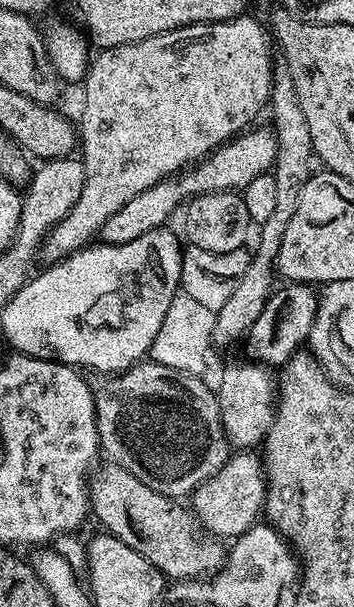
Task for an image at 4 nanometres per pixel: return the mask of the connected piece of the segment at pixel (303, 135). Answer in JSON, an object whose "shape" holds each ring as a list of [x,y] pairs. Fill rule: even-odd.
{"shape":[[[278,51],[274,55],[272,61],[271,80],[269,115],[271,114],[273,118],[273,124],[271,124],[271,126],[274,136],[278,140],[279,146],[276,154],[276,163],[273,167],[273,173],[277,180],[276,210],[274,210],[272,215],[269,216],[269,219],[263,222],[258,229],[256,240],[258,238],[258,234],[259,238],[257,240],[255,254],[253,250],[253,255],[248,259],[245,276],[243,276],[238,282],[237,288],[233,290],[233,295],[229,296],[228,300],[226,300],[225,304],[222,305],[219,311],[216,311],[213,340],[213,344],[216,347],[231,346],[237,341],[240,343],[245,337],[247,337],[253,324],[255,324],[257,322],[257,318],[261,316],[261,311],[265,308],[265,304],[274,293],[276,285],[274,282],[277,282],[274,261],[277,258],[277,252],[280,251],[281,241],[284,240],[285,231],[287,231],[289,222],[290,220],[293,220],[293,215],[297,212],[305,184],[309,179],[311,179],[317,168],[315,149],[312,146],[312,136],[309,133],[309,124],[305,121],[305,114],[301,112],[300,98],[297,96],[297,92],[294,87],[292,72],[289,69],[289,62],[282,51]]]}

